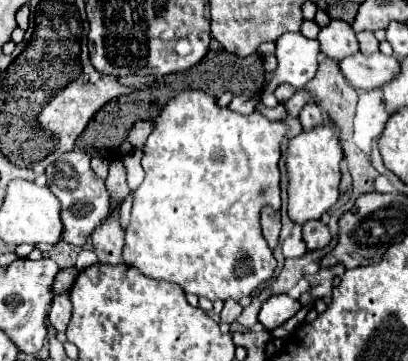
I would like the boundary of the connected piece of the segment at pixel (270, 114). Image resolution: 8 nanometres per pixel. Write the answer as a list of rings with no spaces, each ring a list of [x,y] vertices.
[[[258,102],[258,104],[256,104],[256,112],[260,112],[262,116],[266,116],[268,120],[282,120],[282,118],[286,116],[282,104],[278,104],[276,108],[266,108],[262,102]]]

